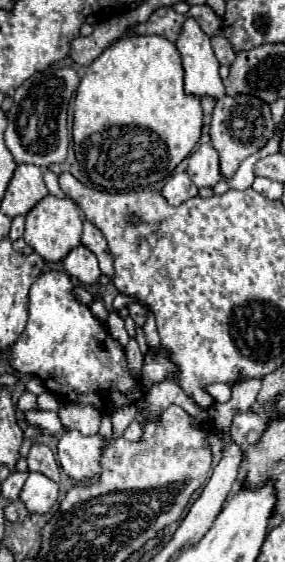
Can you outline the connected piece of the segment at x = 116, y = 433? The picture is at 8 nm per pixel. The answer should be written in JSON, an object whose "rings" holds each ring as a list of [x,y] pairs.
{"rings":[[[127,406],[127,408],[119,408],[111,414],[113,420],[113,438],[119,438],[121,432],[127,428],[129,422],[133,422],[135,418],[135,406]]]}

